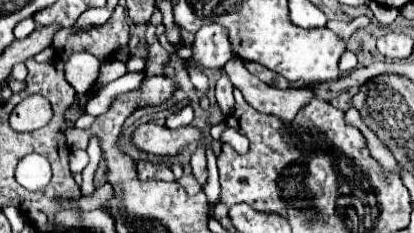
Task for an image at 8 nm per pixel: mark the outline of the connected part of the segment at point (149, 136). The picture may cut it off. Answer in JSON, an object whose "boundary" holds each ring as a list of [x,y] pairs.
{"boundary":[[[147,123],[135,131],[133,141],[139,149],[153,153],[153,155],[177,155],[185,145],[193,141],[201,143],[203,133],[191,125],[169,129],[165,125]]]}

